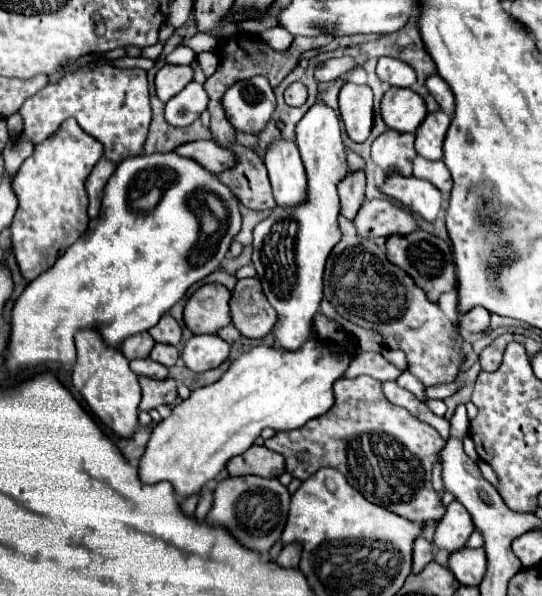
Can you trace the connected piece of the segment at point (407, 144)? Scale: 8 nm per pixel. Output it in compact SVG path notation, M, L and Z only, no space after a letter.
M385 130L381 136L375 138L375 142L371 146L371 158L377 166L383 168L383 172L387 176L391 176L391 174L411 176L413 174L413 160L417 158L413 140L415 140L413 134L403 134L403 132L397 132L397 130Z

